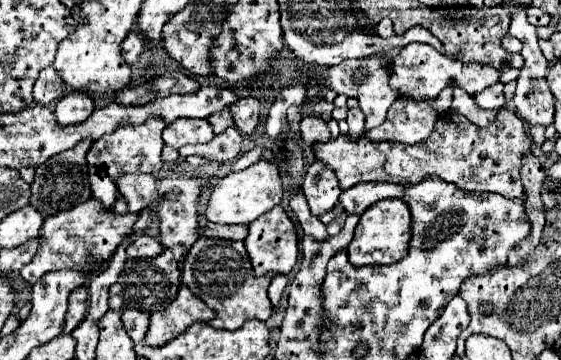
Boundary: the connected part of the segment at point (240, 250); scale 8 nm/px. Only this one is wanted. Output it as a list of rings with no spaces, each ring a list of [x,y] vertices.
[[[198,238],[184,260],[182,280],[188,288],[202,298],[212,310],[216,310],[216,318],[208,324],[214,328],[236,330],[246,320],[268,320],[272,312],[272,302],[268,298],[268,286],[274,274],[266,274],[262,278],[252,274],[252,264],[248,260],[248,252],[242,240],[222,240],[222,238]]]

